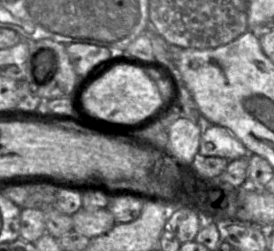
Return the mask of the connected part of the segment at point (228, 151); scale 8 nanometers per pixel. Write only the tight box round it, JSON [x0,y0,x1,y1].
[198,124,250,160]

